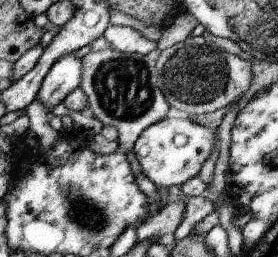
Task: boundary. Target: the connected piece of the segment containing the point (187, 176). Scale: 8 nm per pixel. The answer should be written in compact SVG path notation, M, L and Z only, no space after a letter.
M164 117L140 133L134 146L133 162L158 188L166 189L184 184L200 172L215 146L219 145L217 131L188 118Z

